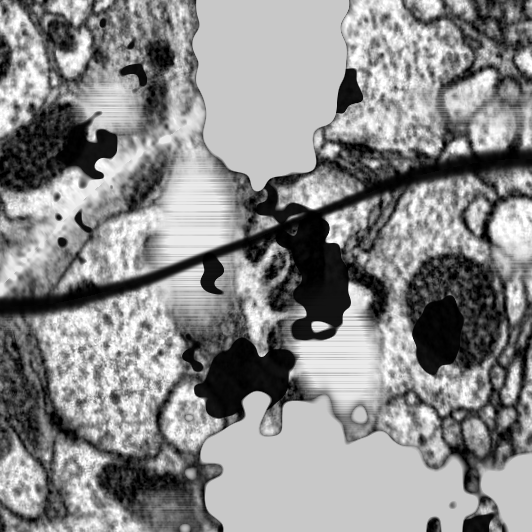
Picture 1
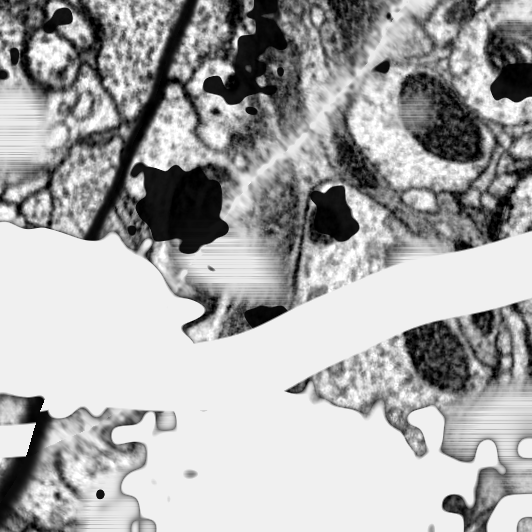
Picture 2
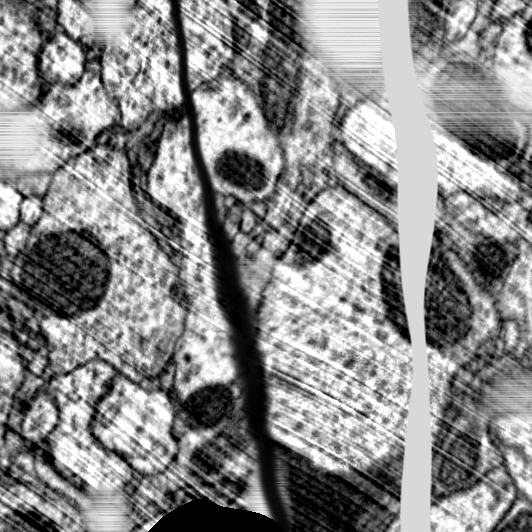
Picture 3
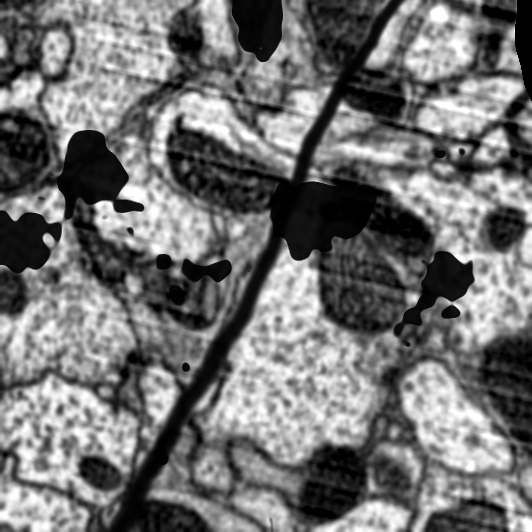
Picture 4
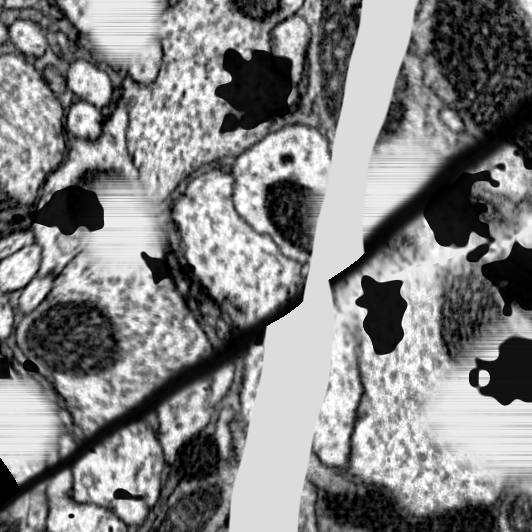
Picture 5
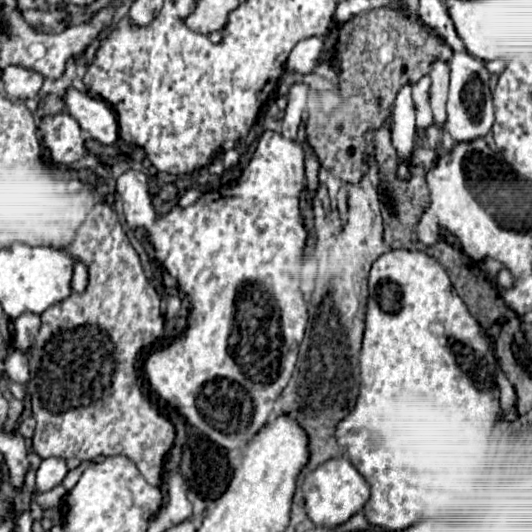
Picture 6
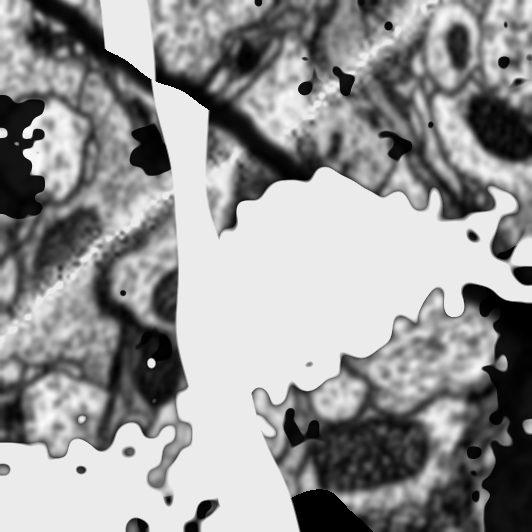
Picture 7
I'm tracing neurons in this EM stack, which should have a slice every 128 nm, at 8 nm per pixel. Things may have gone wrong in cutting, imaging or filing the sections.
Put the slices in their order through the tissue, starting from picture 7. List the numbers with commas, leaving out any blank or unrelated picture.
7, 6, 1, 2, 3, 5, 4

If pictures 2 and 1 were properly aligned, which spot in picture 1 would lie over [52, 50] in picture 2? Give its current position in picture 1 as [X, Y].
[498, 126]

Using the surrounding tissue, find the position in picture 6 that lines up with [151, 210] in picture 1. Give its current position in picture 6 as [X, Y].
[390, 260]

